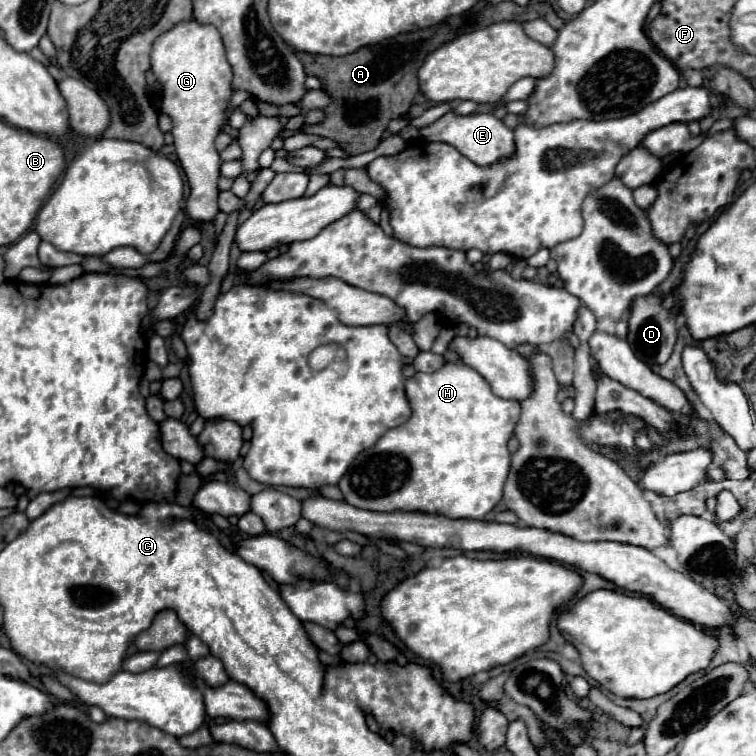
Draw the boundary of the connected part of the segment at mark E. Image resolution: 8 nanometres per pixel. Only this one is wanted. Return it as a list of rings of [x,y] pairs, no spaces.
[[[454,111],[440,117],[436,123],[422,127],[420,137],[424,141],[440,141],[456,147],[464,157],[468,157],[472,163],[480,167],[494,165],[506,157],[514,157],[516,143],[514,143],[514,131],[508,129],[500,119],[486,113],[474,113],[474,115],[456,115]]]

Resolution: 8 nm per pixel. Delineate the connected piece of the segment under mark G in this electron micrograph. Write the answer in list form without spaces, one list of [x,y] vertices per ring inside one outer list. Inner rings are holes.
[[[196,21],[174,25],[154,43],[152,71],[164,89],[162,113],[170,115],[174,123],[176,155],[190,183],[190,197],[184,211],[196,223],[210,223],[220,211],[218,179],[222,161],[214,149],[214,139],[220,125],[226,123],[226,105],[232,95],[232,69],[226,61],[220,33],[214,25],[198,25]]]

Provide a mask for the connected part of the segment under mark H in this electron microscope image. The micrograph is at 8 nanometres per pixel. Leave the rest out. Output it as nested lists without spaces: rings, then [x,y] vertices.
[[[446,363],[436,373],[416,373],[406,379],[406,397],[412,415],[406,423],[388,429],[376,445],[360,453],[348,473],[338,481],[344,501],[370,511],[426,511],[452,519],[484,519],[502,499],[502,487],[510,469],[508,439],[520,417],[520,403],[492,393],[488,381],[468,365]]]

